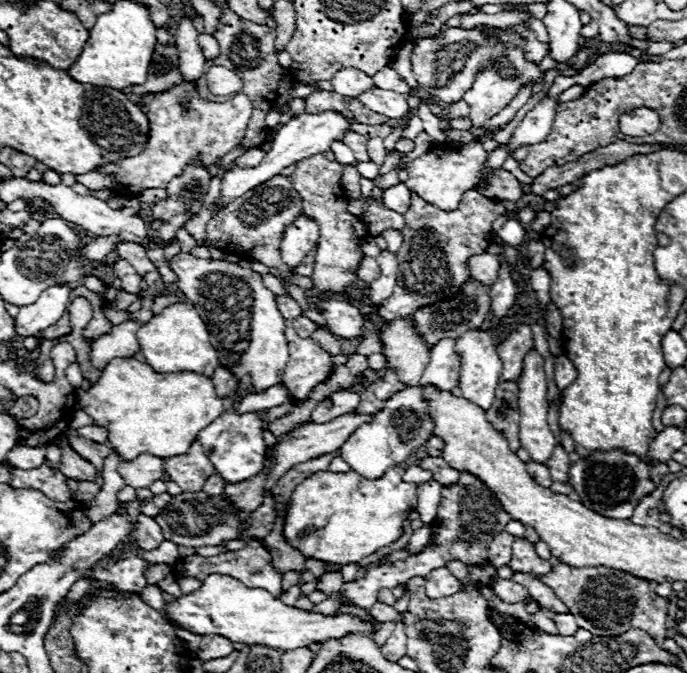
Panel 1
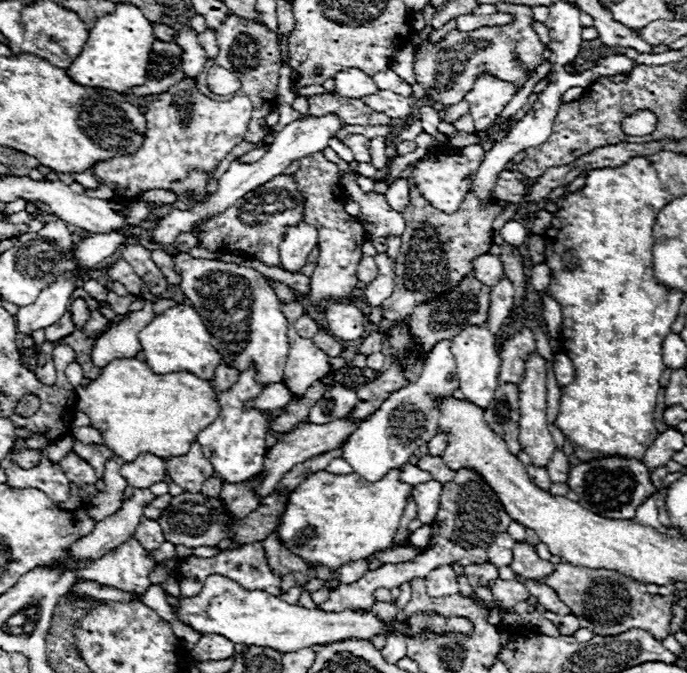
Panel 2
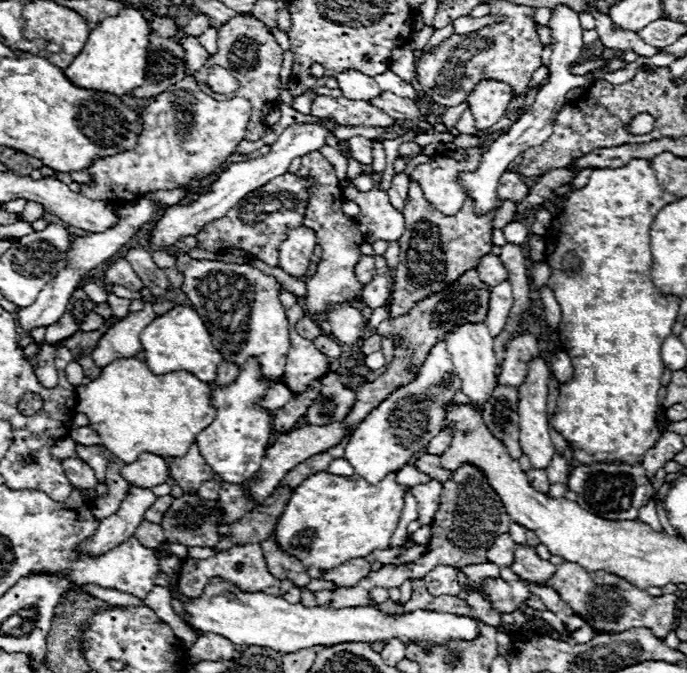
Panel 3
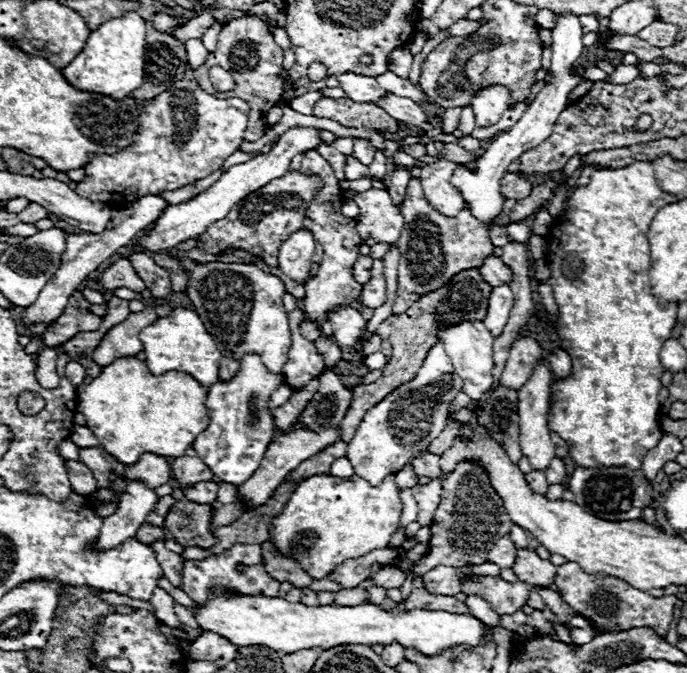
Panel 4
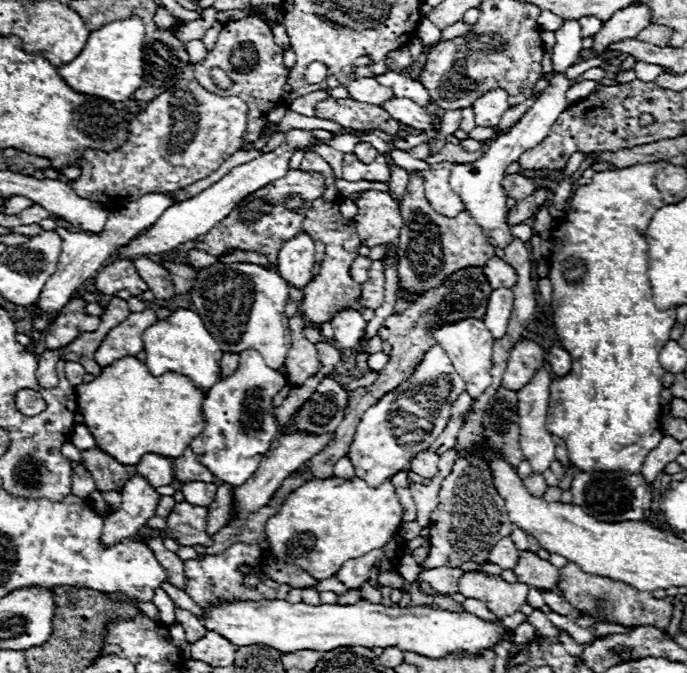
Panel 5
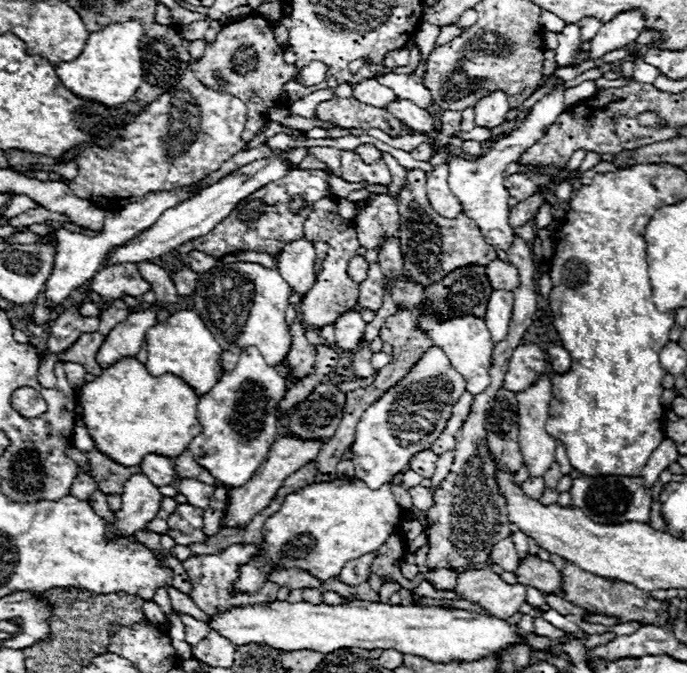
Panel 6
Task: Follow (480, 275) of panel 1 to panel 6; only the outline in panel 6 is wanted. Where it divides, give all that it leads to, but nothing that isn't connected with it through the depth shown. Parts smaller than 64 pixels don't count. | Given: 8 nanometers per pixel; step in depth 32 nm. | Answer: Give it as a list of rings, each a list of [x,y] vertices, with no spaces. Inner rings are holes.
[[[492,260],[488,266],[488,278],[492,280],[494,290],[516,290],[520,284],[518,270],[512,264],[506,264],[502,260]]]

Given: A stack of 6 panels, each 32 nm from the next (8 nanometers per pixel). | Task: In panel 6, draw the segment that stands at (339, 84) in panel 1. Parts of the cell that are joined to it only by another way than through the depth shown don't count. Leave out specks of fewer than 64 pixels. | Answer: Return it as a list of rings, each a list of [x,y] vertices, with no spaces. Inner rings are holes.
[[[362,80],[352,86],[354,86],[354,96],[360,102],[370,104],[374,108],[386,108],[390,102],[398,100],[398,96],[388,86],[380,84],[378,80]]]

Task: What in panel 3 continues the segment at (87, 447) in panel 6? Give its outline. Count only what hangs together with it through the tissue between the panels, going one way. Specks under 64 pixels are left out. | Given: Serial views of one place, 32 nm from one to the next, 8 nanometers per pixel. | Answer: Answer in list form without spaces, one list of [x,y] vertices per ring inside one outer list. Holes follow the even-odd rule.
[[[76,426],[76,428],[72,428],[70,438],[72,438],[76,444],[82,444],[82,446],[100,444],[100,436],[96,436],[96,432],[92,432],[88,426]]]

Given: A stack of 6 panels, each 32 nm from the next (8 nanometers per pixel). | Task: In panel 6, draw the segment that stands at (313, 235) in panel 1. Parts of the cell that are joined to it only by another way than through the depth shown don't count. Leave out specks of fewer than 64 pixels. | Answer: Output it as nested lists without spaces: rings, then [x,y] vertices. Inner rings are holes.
[[[306,238],[294,240],[286,244],[282,250],[280,264],[278,264],[280,274],[284,276],[284,280],[288,280],[292,290],[302,296],[306,296],[306,292],[312,288],[316,280],[314,260],[316,260],[314,244],[308,242]]]

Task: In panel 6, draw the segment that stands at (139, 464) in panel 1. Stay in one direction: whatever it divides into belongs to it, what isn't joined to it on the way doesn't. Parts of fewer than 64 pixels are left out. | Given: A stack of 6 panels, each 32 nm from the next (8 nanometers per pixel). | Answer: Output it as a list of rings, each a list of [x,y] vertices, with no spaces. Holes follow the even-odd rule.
[[[158,454],[144,456],[140,464],[140,472],[144,472],[152,480],[152,484],[156,484],[158,488],[172,484],[176,480],[176,470],[172,466],[172,460],[166,456],[158,456]]]

